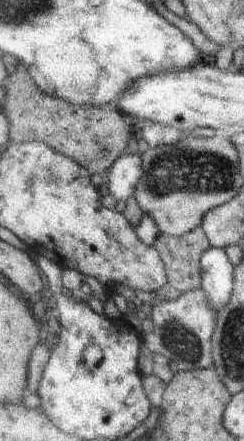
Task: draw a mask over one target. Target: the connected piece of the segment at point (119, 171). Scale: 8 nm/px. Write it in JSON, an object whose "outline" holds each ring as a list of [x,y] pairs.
{"outline":[[[135,151],[124,154],[108,172],[110,195],[123,202],[135,196],[144,175],[143,165],[142,157]]]}

